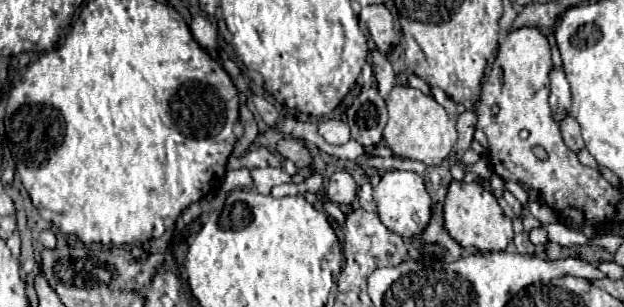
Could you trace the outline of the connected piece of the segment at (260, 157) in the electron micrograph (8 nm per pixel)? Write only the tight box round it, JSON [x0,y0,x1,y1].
[227,147,277,169]

